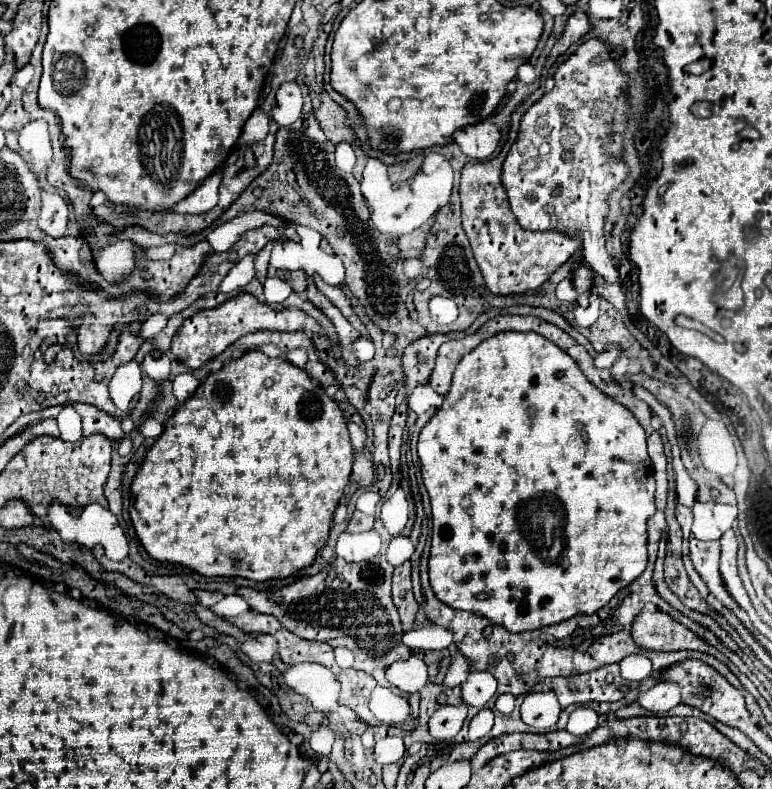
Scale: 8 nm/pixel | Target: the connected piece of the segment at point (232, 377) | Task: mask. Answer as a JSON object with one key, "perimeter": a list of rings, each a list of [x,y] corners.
{"perimeter":[[[247,351],[243,357],[233,359],[225,363],[223,369],[211,373],[199,385],[199,389],[185,403],[181,403],[175,409],[175,413],[167,419],[161,437],[147,451],[141,469],[137,471],[131,483],[133,501],[129,505],[129,515],[141,545],[157,561],[179,563],[205,577],[245,577],[253,581],[285,579],[293,575],[297,569],[311,565],[317,557],[317,551],[323,549],[323,545],[327,543],[333,511],[349,483],[351,465],[353,465],[353,447],[345,417],[337,407],[337,403],[331,397],[327,397],[325,391],[303,369],[291,365],[281,357],[273,359],[261,351]]]}

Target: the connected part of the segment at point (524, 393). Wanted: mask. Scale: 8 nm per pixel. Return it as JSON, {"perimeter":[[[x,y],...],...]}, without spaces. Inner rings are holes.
{"perimeter":[[[501,331],[467,353],[453,373],[453,385],[445,395],[443,405],[421,429],[417,453],[421,461],[423,483],[431,497],[433,509],[429,581],[437,599],[445,605],[479,613],[511,633],[531,631],[567,621],[579,613],[591,615],[599,611],[615,597],[619,589],[627,587],[645,571],[647,519],[655,513],[655,479],[647,453],[645,431],[639,427],[639,421],[631,415],[631,411],[627,411],[621,403],[615,403],[615,399],[603,395],[593,383],[587,383],[587,377],[579,371],[577,363],[549,339],[543,339],[543,335],[535,335],[533,331]]]}

